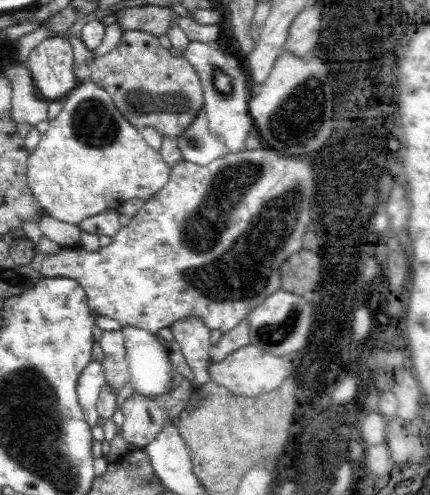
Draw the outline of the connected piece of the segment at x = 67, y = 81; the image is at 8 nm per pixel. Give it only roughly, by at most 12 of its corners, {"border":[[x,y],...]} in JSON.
{"border":[[53,34],[31,50],[32,83],[49,101],[80,82],[70,39]]}

